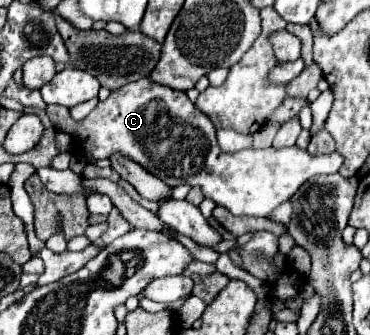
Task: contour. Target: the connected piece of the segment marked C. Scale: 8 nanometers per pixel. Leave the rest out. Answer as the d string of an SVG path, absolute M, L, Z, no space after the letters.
M148 78L112 92L110 98L98 102L82 122L72 120L64 106L46 106L46 112L54 124L74 136L74 150L78 154L92 152L94 158L108 158L112 152L122 152L170 188L180 186L180 182L200 186L206 198L224 206L234 216L268 216L308 178L318 174L336 174L342 166L342 156L338 152L328 156L310 156L298 146L226 154L216 142L212 120L198 112L184 92L164 88Z

